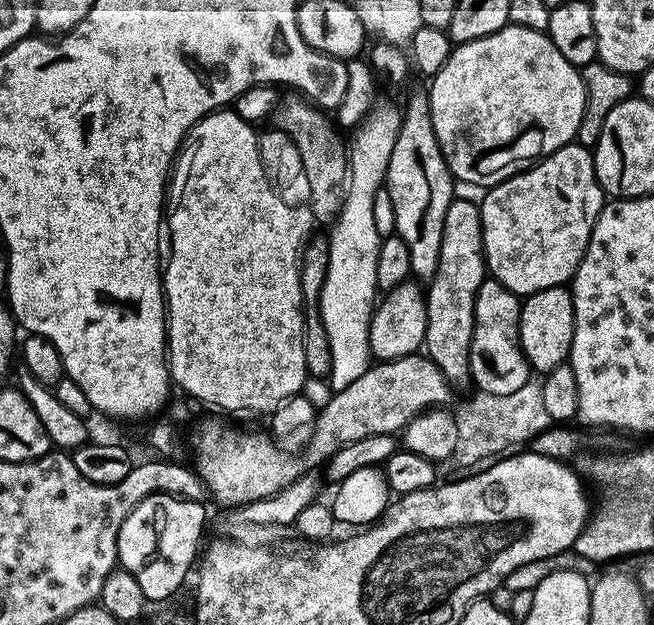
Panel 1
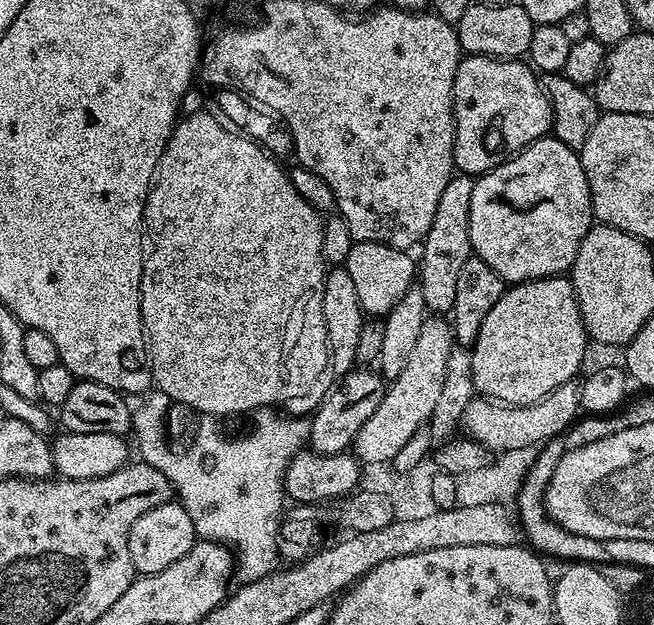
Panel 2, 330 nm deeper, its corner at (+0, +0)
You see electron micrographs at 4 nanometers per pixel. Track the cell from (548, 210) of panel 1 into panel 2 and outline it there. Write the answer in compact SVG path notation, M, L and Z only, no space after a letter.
M549 134L543 136L541 140L536 140L530 146L526 146L520 152L509 156L504 163L499 164L496 168L491 168L484 175L475 177L475 181L474 194L470 197L470 230L468 231L470 246L476 257L482 262L486 262L486 266L490 266L490 270L494 270L494 274L498 274L509 285L514 285L525 284L527 280L537 280L547 276L563 276L571 269L574 258L578 254L578 246L582 246L582 238L586 238L586 234L592 229L594 223L590 186L586 182L586 170L582 170L582 162L577 149L566 146L555 136Z

